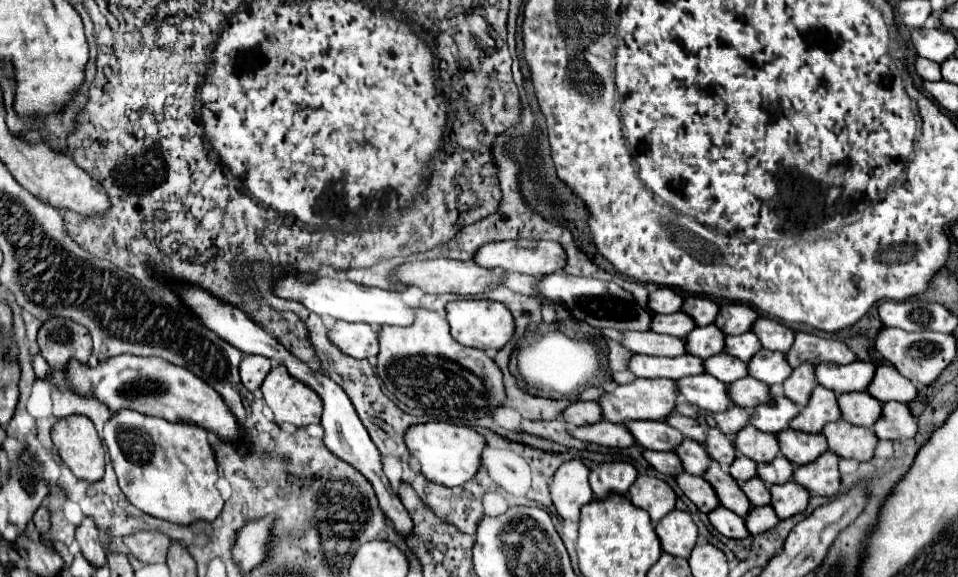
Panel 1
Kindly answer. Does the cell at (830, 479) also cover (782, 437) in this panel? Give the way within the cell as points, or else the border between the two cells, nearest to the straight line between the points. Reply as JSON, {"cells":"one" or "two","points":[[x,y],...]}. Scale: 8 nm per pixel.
{"cells":"two","points":[[794,468],[804,464],[809,464],[810,462],[816,460],[816,458],[819,458],[822,454],[824,454],[824,452],[828,451]]}

